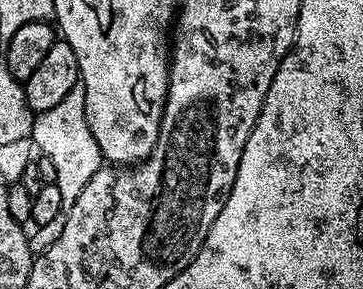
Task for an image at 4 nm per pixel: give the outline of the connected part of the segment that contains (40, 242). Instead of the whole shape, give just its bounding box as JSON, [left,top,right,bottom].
[28,82,103,255]

